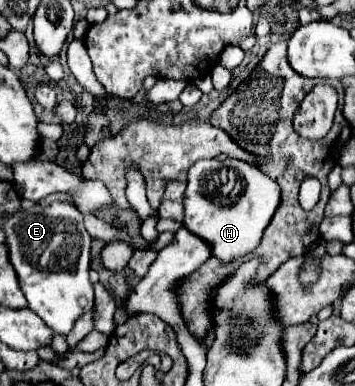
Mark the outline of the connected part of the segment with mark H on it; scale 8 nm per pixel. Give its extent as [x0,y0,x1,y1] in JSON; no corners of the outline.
[183,159,281,265]

